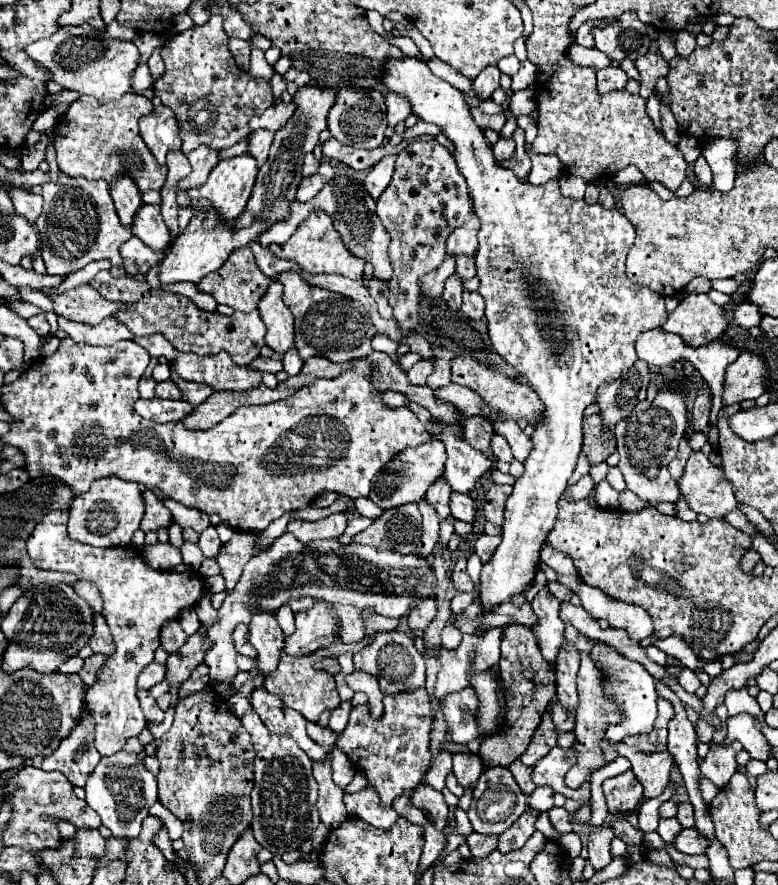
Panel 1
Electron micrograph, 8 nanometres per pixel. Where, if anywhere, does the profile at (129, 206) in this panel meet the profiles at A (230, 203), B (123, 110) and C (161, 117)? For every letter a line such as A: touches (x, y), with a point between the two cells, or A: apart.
A: apart
B: touches (129, 178)
C: apart

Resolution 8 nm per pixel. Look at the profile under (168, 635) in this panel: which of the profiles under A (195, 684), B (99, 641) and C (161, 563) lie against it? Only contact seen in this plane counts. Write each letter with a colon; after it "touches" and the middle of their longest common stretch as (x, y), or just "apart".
A: apart
B: apart
C: apart

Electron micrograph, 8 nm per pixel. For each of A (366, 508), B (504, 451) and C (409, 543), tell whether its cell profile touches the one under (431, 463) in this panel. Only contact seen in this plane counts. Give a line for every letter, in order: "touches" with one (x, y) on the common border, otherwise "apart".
A: touches (375, 502)
B: apart
C: touches (399, 505)

